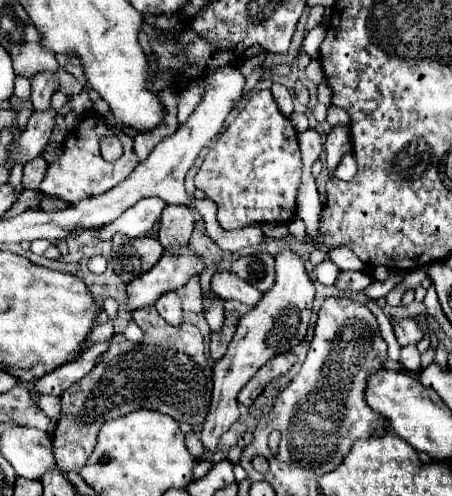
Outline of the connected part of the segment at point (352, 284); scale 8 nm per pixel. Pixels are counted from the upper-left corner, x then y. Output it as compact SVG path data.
M340 271L340 279L336 279L334 287L340 291L352 291L360 293L364 287L368 287L372 279L362 271Z

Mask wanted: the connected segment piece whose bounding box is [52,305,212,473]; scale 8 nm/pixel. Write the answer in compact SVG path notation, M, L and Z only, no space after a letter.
M152 305L144 307L144 309L136 309L132 319L144 333L142 341L132 343L122 333L114 335L110 339L108 351L104 351L100 355L100 363L94 365L92 371L84 379L80 379L80 383L68 387L68 391L64 391L64 395L60 395L62 415L58 419L52 443L54 443L56 465L64 473L80 471L80 467L86 463L88 455L92 453L98 429L106 421L122 417L130 411L136 411L136 409L162 411L166 415L172 415L176 421L190 423L192 427L204 423L204 419L208 415L208 407L212 401L212 397L210 397L212 395L212 367L204 353L204 339L202 339L200 329L190 323L184 323L182 327L170 327L168 323L164 323L164 319L160 319L160 315L156 315L156 309Z

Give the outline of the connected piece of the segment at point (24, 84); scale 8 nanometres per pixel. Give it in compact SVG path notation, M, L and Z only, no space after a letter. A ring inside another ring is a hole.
M18 77L16 83L14 83L14 95L22 101L30 99L30 81L24 79L24 77Z

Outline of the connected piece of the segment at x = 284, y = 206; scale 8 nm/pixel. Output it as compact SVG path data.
M268 89L258 91L246 107L238 113L238 117L226 127L226 131L216 139L210 147L202 167L196 173L196 187L206 193L218 205L218 223L226 231L242 229L248 225L264 225L276 223L286 225L296 215L296 197L300 187L300 171L302 157L298 147L298 133L292 129L288 117L284 117Z

